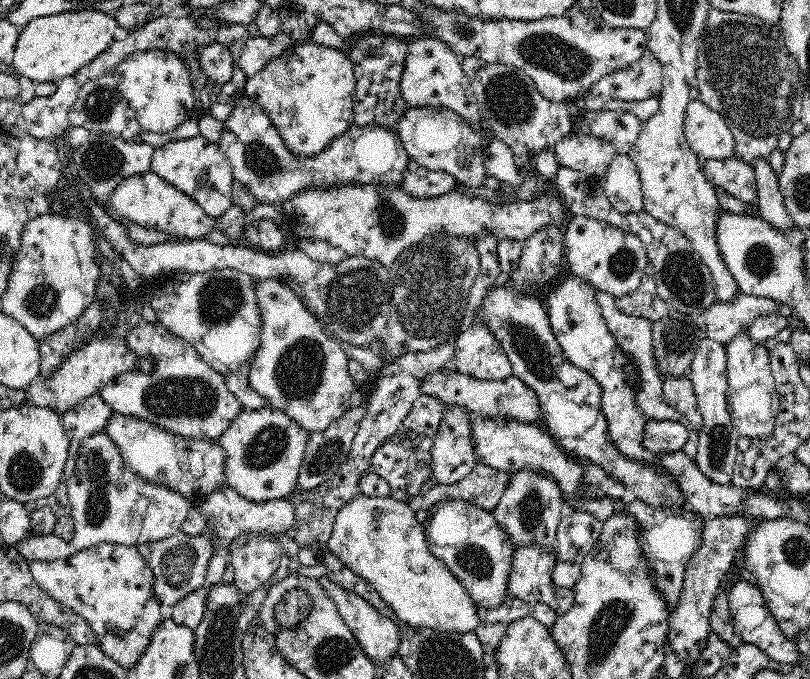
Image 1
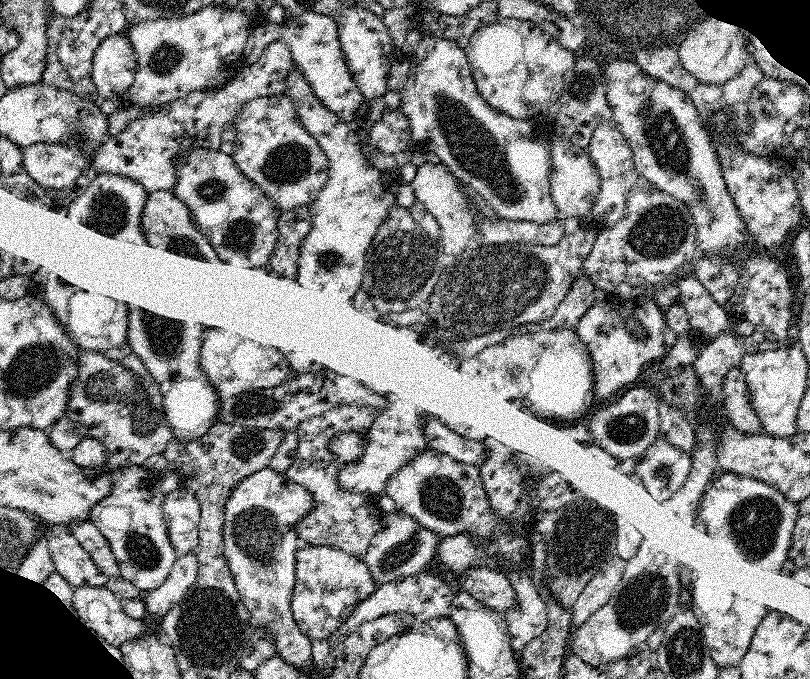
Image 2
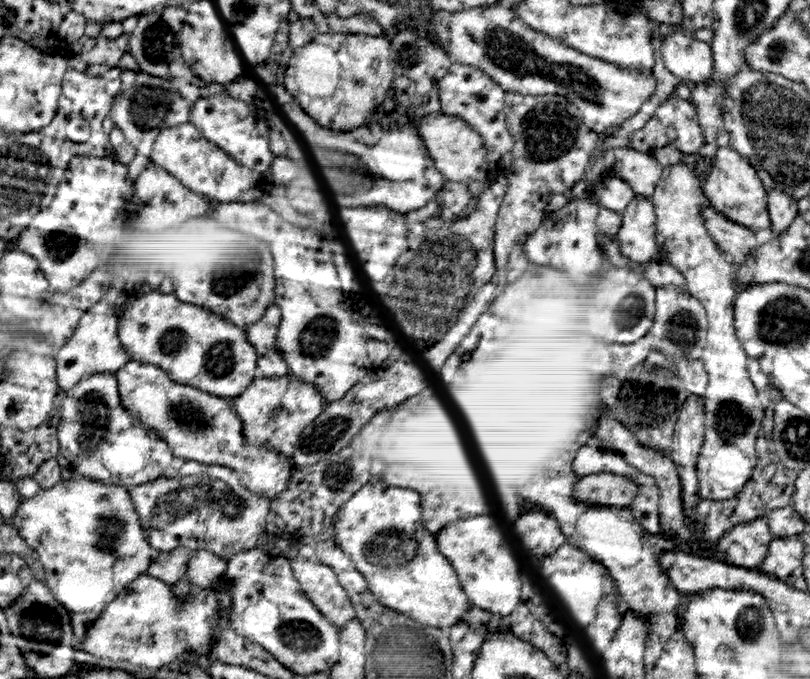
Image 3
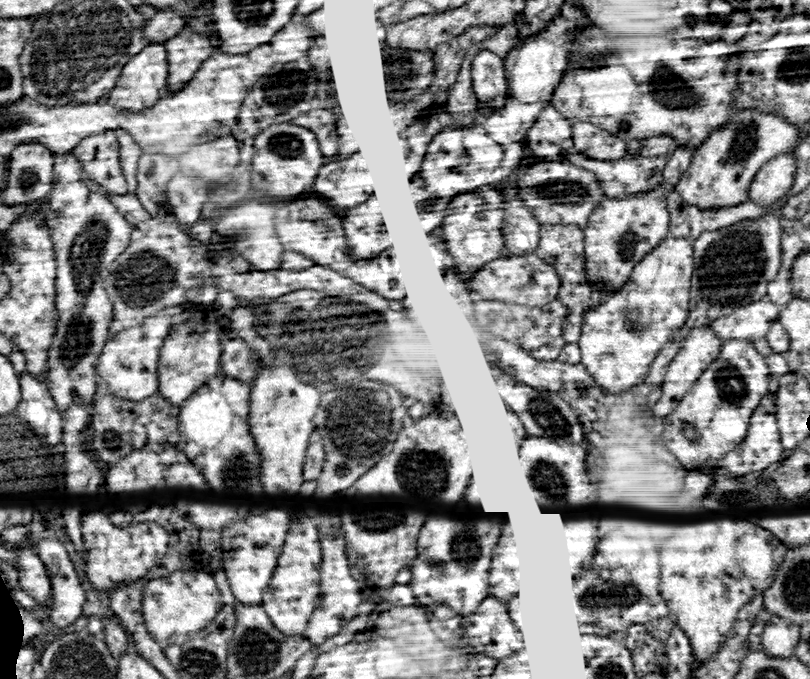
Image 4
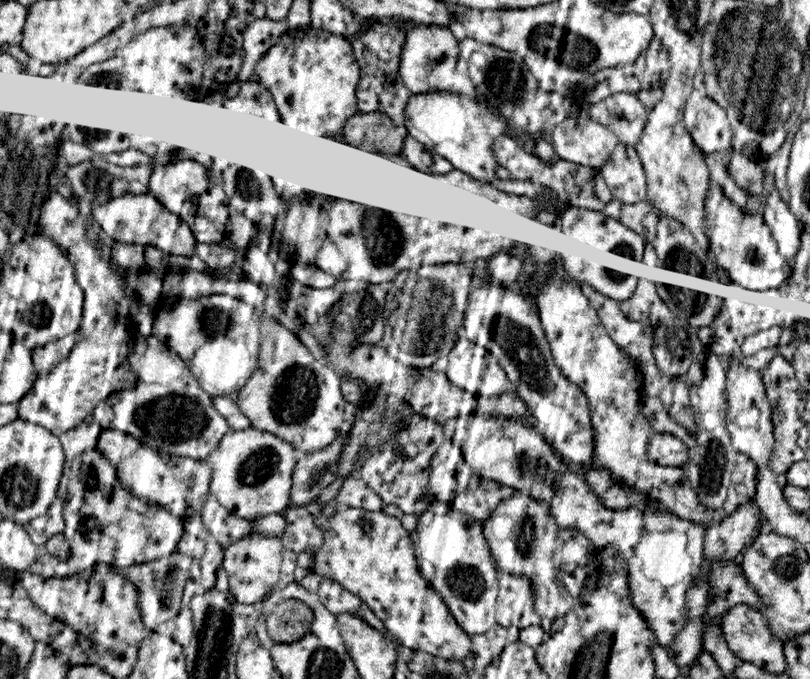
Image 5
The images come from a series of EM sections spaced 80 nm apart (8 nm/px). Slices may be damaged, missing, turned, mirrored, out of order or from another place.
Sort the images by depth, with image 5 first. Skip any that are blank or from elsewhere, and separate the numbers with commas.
5, 1, 4, 3, 2

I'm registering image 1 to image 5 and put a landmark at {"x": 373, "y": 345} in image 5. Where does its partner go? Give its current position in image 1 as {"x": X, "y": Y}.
{"x": 378, "y": 324}

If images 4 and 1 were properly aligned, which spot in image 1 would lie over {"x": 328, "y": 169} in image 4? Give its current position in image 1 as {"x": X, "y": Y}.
{"x": 597, "y": 302}

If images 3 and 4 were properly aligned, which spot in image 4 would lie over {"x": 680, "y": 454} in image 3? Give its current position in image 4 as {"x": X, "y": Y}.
{"x": 442, "y": 32}

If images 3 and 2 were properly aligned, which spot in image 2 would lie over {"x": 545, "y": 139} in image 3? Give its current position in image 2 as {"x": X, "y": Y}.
{"x": 648, "y": 232}

